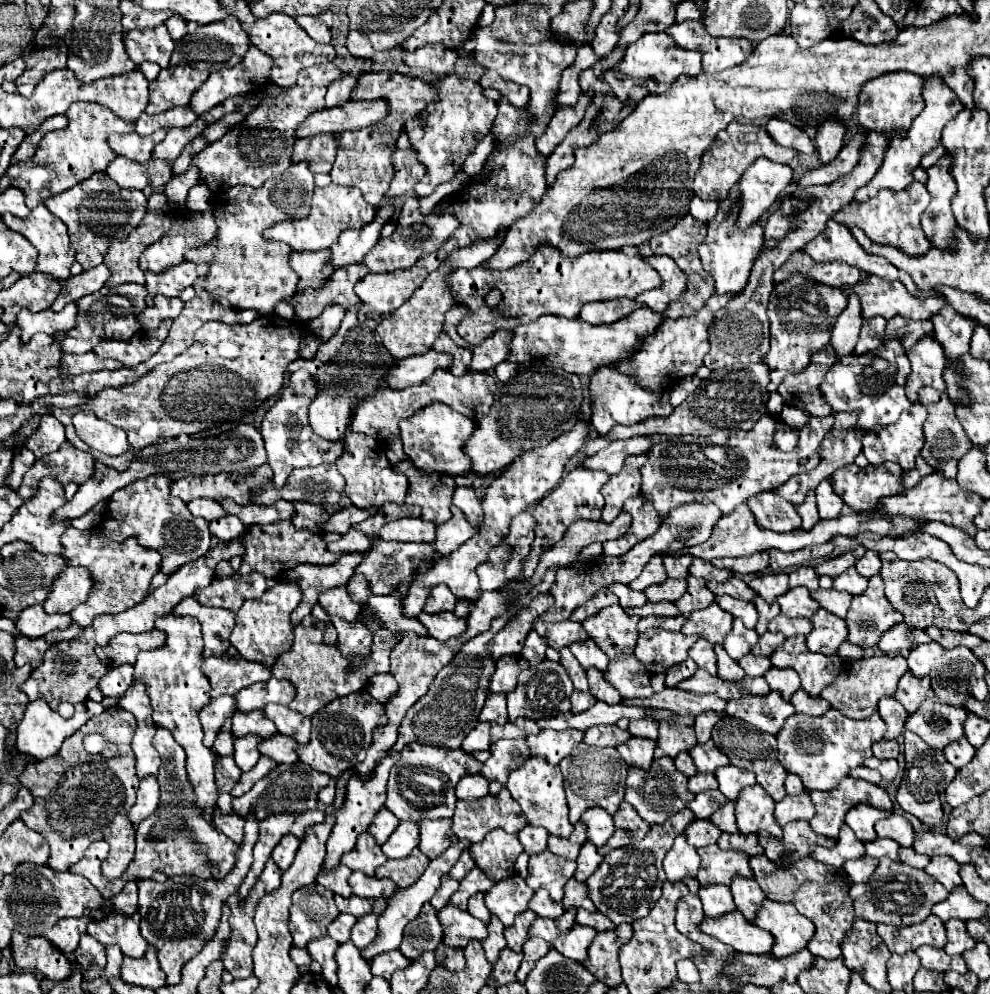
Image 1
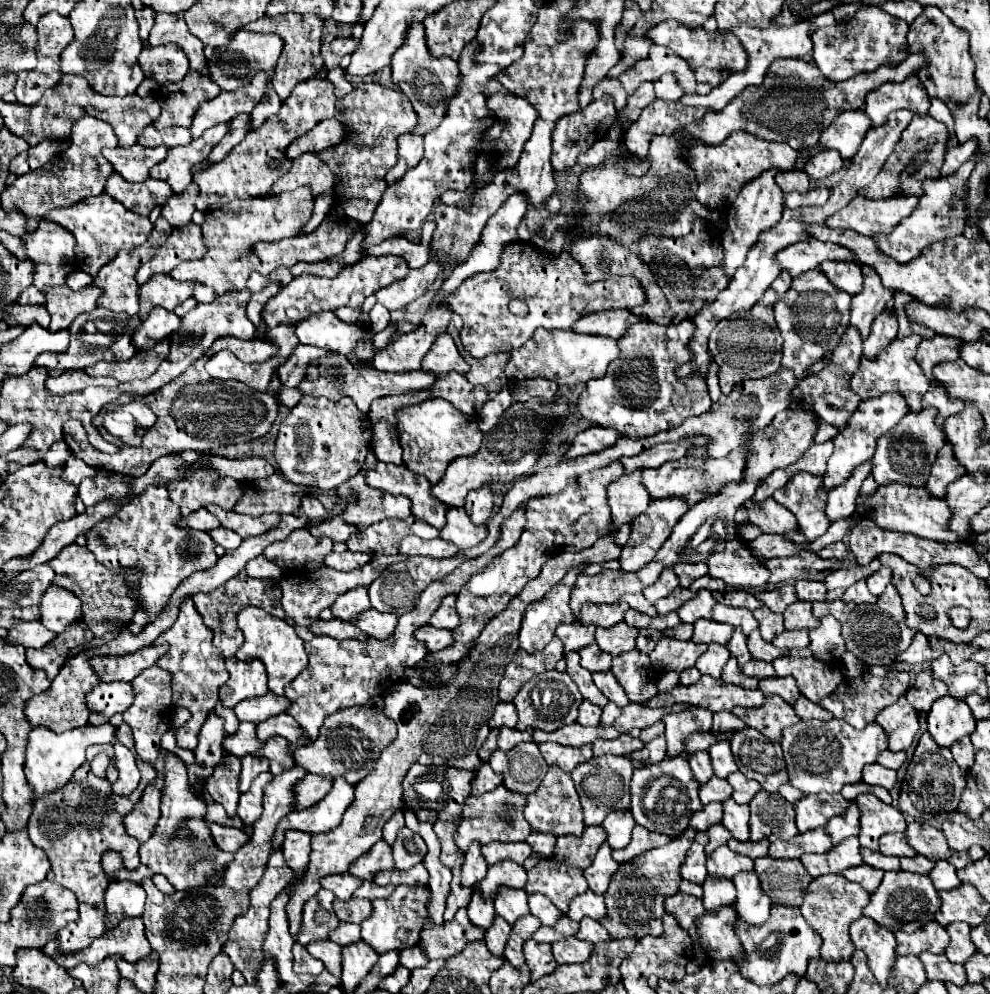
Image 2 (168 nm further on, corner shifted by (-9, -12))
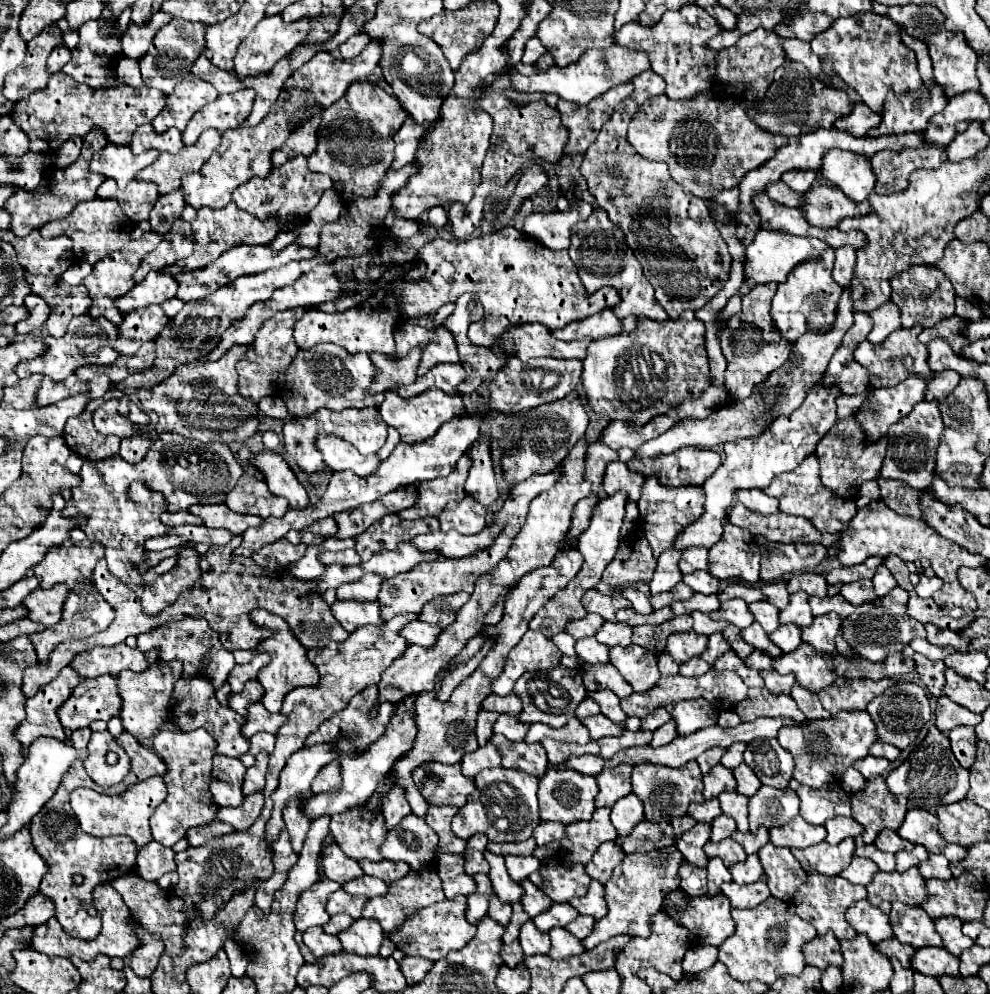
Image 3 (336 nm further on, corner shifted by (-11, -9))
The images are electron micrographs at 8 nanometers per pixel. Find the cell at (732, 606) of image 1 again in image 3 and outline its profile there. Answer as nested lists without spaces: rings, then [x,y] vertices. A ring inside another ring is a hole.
[[[731,599],[731,601],[725,601],[721,603],[721,607],[709,615],[713,621],[719,621],[719,619],[725,619],[733,625],[737,625],[739,629],[745,629],[747,625],[751,625],[755,619],[751,615],[751,611],[747,609],[747,603],[745,601],[739,601],[739,599]]]

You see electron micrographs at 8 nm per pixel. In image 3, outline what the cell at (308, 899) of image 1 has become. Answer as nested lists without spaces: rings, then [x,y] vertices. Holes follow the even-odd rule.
[[[323,877],[313,887],[305,889],[299,895],[297,909],[295,909],[295,927],[303,933],[307,927],[321,927],[329,921],[329,915],[325,911],[327,899],[333,891],[337,891],[341,885],[337,881],[331,881]]]

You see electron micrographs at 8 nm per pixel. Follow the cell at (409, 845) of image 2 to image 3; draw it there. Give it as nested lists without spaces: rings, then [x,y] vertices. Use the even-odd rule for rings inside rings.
[[[411,813],[403,817],[395,829],[387,831],[387,839],[381,843],[379,851],[383,859],[405,861],[411,869],[421,869],[435,861],[437,839],[437,833],[425,819]]]

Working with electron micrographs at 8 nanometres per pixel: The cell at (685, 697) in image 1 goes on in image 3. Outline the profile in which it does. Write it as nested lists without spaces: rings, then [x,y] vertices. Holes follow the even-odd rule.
[[[601,713],[599,715],[591,715],[587,719],[581,721],[587,729],[589,729],[589,735],[593,741],[601,739],[601,737],[607,737],[607,735],[619,735],[625,731],[625,725],[615,725],[611,721],[607,721],[607,717],[603,717]]]

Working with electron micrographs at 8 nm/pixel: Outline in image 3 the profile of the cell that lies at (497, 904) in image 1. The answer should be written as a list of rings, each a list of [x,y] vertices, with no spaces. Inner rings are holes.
[[[485,851],[485,859],[489,861],[491,865],[491,871],[489,871],[489,879],[493,883],[493,889],[497,893],[497,897],[503,901],[503,903],[517,903],[521,901],[523,897],[523,887],[513,881],[505,869],[505,859],[501,855],[495,855],[495,853],[489,853]]]

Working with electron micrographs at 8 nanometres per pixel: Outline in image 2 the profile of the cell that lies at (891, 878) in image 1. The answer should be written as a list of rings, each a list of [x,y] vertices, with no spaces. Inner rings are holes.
[[[899,870],[899,872],[885,872],[883,882],[875,890],[875,894],[871,894],[871,902],[863,908],[863,914],[873,918],[883,928],[889,928],[889,932],[901,930],[911,934],[925,922],[933,922],[939,908],[941,908],[941,898],[929,876]]]

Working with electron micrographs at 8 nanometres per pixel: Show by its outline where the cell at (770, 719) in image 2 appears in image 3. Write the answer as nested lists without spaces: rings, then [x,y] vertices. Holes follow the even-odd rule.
[[[751,687],[747,699],[739,701],[735,707],[735,713],[741,717],[741,721],[755,721],[757,717],[789,717],[795,721],[805,719],[793,697],[773,695],[765,687]]]

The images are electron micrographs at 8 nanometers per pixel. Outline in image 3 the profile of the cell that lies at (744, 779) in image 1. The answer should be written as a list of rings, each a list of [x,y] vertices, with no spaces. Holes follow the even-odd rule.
[[[741,763],[737,769],[733,769],[735,773],[735,779],[737,779],[737,791],[751,797],[755,791],[759,791],[761,787],[761,781],[757,779],[757,775],[753,773],[753,769],[745,763]]]

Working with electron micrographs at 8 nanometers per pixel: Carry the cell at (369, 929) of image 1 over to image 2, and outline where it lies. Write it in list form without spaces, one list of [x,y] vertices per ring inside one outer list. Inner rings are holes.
[[[397,886],[389,898],[373,900],[373,916],[361,922],[361,938],[375,952],[383,954],[389,950],[405,950],[419,942],[421,928],[425,924],[425,900],[429,896],[429,888],[421,886]]]

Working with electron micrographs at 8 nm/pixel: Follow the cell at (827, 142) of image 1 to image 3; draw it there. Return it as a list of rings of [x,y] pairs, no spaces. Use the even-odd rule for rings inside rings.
[[[853,103],[851,113],[835,121],[835,129],[847,131],[855,137],[863,137],[863,135],[867,135],[869,129],[877,127],[879,121],[881,121],[881,113],[867,109],[867,105],[863,105],[863,103]]]

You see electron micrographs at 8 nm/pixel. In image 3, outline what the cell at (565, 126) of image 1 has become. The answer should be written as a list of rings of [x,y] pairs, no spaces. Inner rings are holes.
[[[631,83],[617,85],[609,93],[597,97],[589,105],[575,105],[571,101],[557,101],[557,111],[563,125],[569,129],[569,143],[565,153],[577,155],[585,153],[587,147],[597,139],[597,133],[603,123],[609,121],[617,103],[627,99],[633,93]]]

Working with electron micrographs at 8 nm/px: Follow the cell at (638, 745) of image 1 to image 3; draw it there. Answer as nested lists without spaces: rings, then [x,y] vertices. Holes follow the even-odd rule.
[[[671,719],[671,721],[667,721],[665,725],[661,725],[661,727],[653,733],[651,745],[653,745],[653,747],[661,747],[661,745],[671,743],[675,737],[677,737],[677,727],[675,727],[675,721]]]

